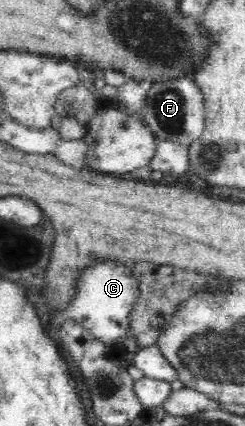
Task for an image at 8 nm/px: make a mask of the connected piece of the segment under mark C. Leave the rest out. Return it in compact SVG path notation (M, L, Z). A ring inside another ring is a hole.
M105 261L81 271L75 283L75 297L71 299L69 307L51 315L53 321L63 323L65 320L75 320L105 345L121 346L122 339L129 335L132 305L140 294L138 281L130 273L131 268L132 264Z

